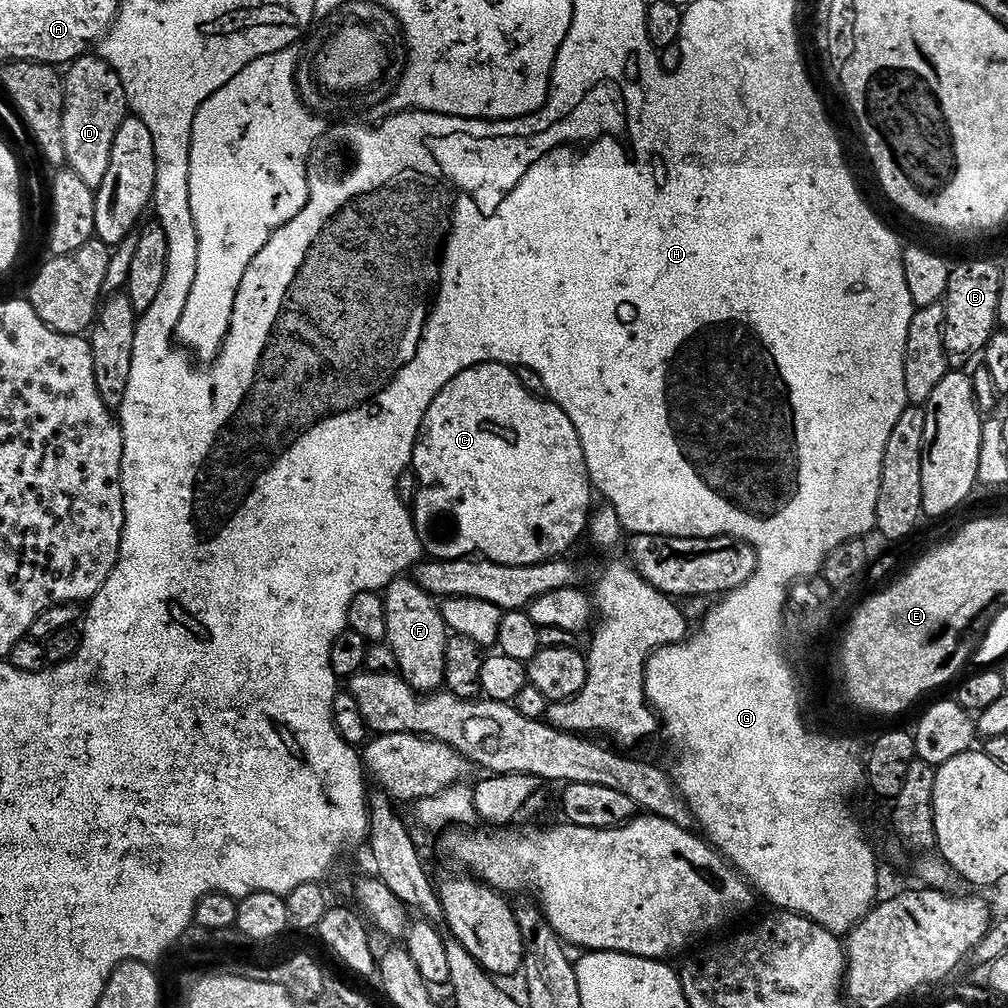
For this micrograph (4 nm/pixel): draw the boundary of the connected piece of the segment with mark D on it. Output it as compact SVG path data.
M81 58L67 69L68 77L62 80L62 111L60 114L60 139L64 145L64 158L67 167L82 178L82 182L89 184L94 190L104 187L104 179L110 170L110 158L114 150L114 138L118 138L118 130L122 126L124 117L130 112L130 92L124 89L125 77L108 63L107 59L88 60Z

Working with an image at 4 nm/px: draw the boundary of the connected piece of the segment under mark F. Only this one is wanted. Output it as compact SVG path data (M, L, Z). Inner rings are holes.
M415 579L395 580L387 585L383 593L384 617L388 627L386 640L392 643L395 667L418 694L439 693L445 687L444 660L447 658L450 630L444 625L444 616L436 605L439 603Z

